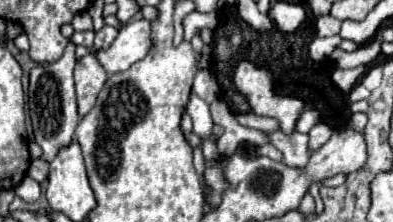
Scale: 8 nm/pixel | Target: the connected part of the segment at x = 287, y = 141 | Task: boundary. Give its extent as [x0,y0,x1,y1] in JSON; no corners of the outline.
[271,132,309,168]

